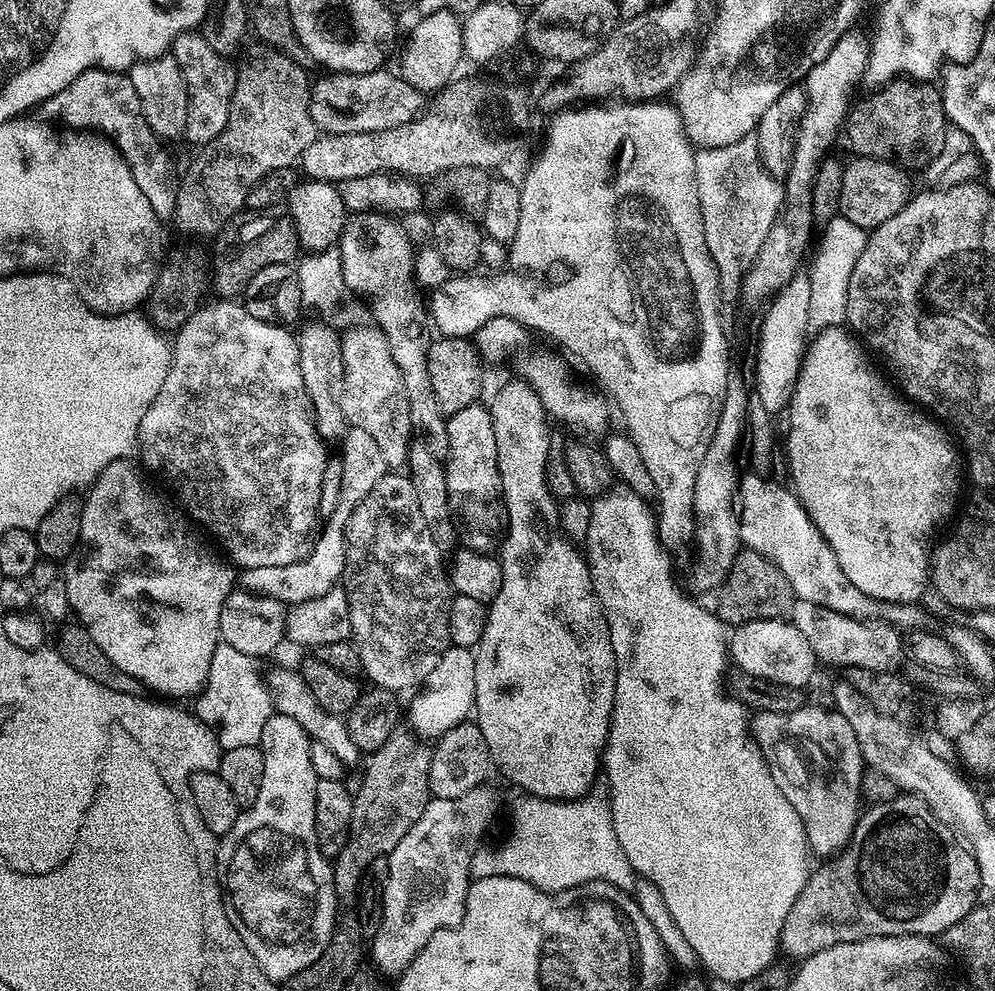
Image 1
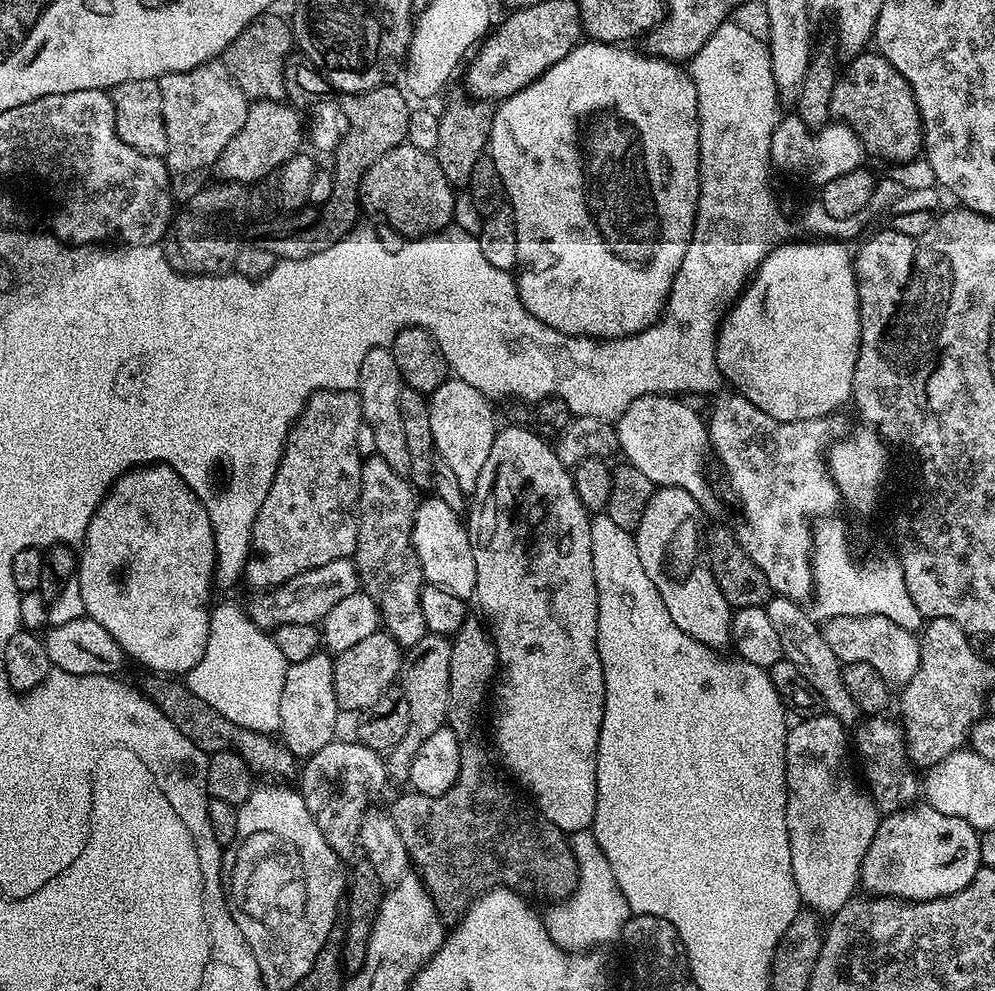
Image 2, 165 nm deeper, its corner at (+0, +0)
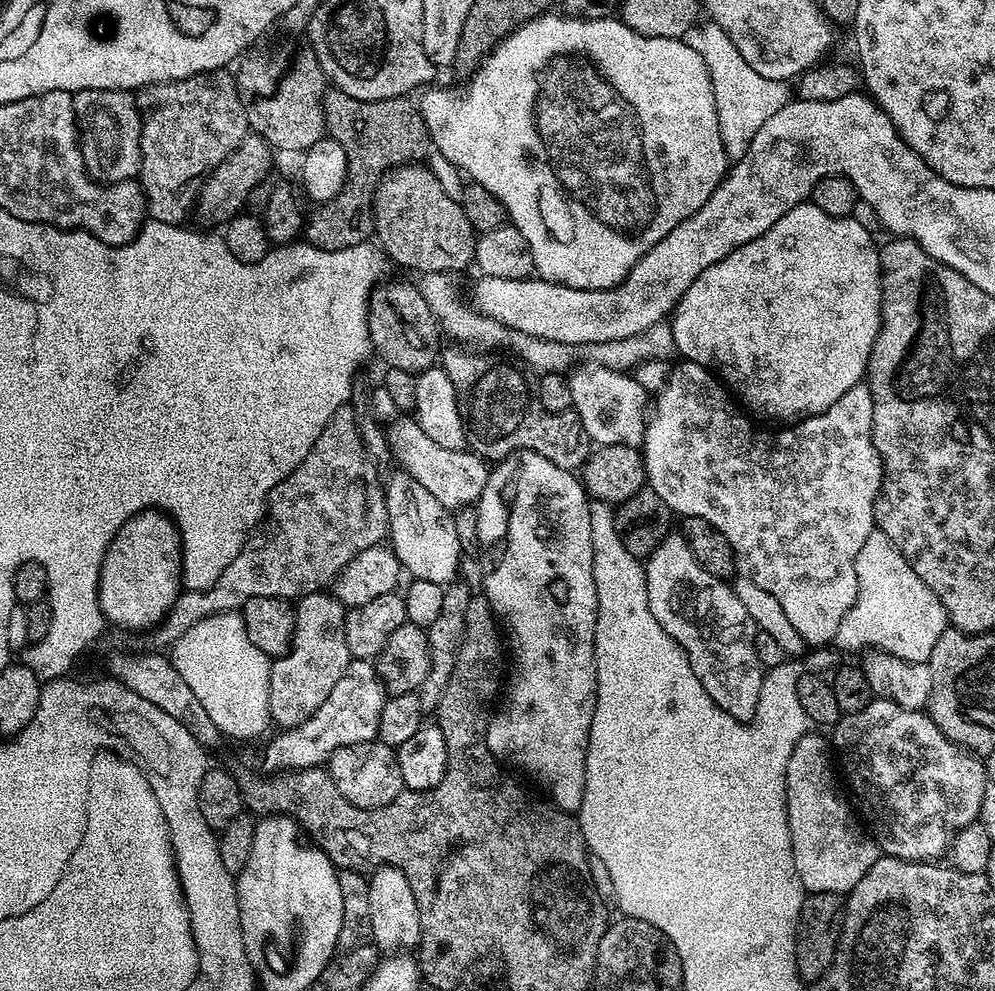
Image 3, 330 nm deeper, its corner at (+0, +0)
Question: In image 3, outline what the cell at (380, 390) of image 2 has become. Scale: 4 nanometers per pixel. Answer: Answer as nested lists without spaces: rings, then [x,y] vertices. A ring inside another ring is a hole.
[[[400,414],[396,417],[398,417],[397,420],[392,425],[389,423],[386,428],[388,448],[392,452],[392,460],[395,463],[400,463],[397,465],[403,471],[408,472],[414,478],[414,482],[420,483],[432,497],[438,498],[438,502],[442,502],[444,508],[459,510],[475,505],[488,481],[489,465],[471,450],[465,450],[464,448],[446,450],[446,446],[438,446],[438,442],[430,439],[422,430],[422,426],[418,426],[418,422],[411,415]]]

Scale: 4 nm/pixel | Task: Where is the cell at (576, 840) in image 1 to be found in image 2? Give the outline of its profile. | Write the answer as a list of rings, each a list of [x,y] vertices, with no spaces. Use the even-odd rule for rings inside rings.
[[[578,836],[572,845],[572,854],[576,858],[576,888],[571,896],[547,905],[548,913],[542,916],[543,927],[559,948],[573,954],[595,949],[596,944],[608,944],[619,937],[622,926],[628,921],[628,904],[620,900],[616,884],[612,884],[612,872],[604,864],[604,856],[596,852],[592,836]]]

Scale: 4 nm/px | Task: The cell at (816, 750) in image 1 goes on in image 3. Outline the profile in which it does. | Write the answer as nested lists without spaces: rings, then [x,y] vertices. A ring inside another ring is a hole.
[[[809,734],[794,746],[790,762],[786,766],[784,793],[792,857],[800,887],[808,894],[851,892],[853,886],[862,878],[862,874],[882,854],[876,847],[875,840],[858,823],[850,804],[848,809],[847,802],[840,797],[840,792],[836,789],[836,776],[832,773],[832,764],[834,768],[829,741],[825,737],[823,740],[820,736]]]

